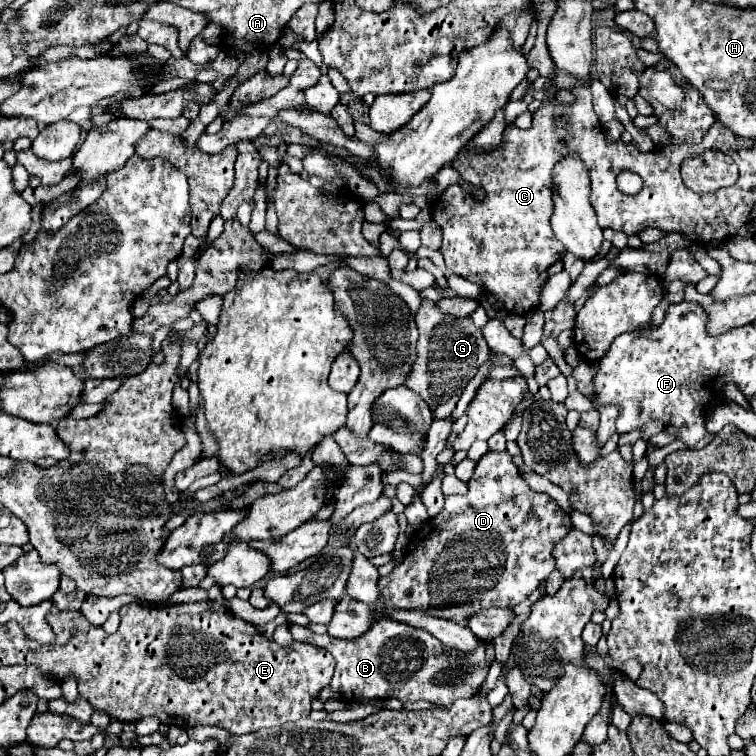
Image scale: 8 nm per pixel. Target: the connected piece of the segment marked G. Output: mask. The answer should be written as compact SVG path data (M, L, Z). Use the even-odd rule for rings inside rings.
M422 300L416 314L416 326L420 332L416 342L418 358L406 376L406 388L414 390L430 406L430 410L434 410L434 420L444 420L452 414L478 366L492 356L492 350L486 346L480 330L470 320L462 322L462 318L446 316L430 300Z

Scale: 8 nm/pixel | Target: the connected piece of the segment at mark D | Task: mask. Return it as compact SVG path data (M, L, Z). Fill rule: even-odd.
M486 452L474 468L472 478L468 480L466 494L450 494L446 496L446 504L442 512L430 518L418 532L412 534L404 560L394 566L394 570L378 580L378 588L382 590L382 598L378 606L372 608L376 618L384 618L384 606L400 606L400 608L418 608L424 614L434 614L438 618L454 620L454 608L458 608L458 594L462 590L470 590L470 600L474 600L476 608L514 608L522 600L526 600L544 578L550 576L554 566L552 550L554 546L570 532L572 522L570 516L552 500L548 494L534 492L526 480L522 478L518 466L512 456L504 452ZM484 580L494 580L494 586L484 588Z

